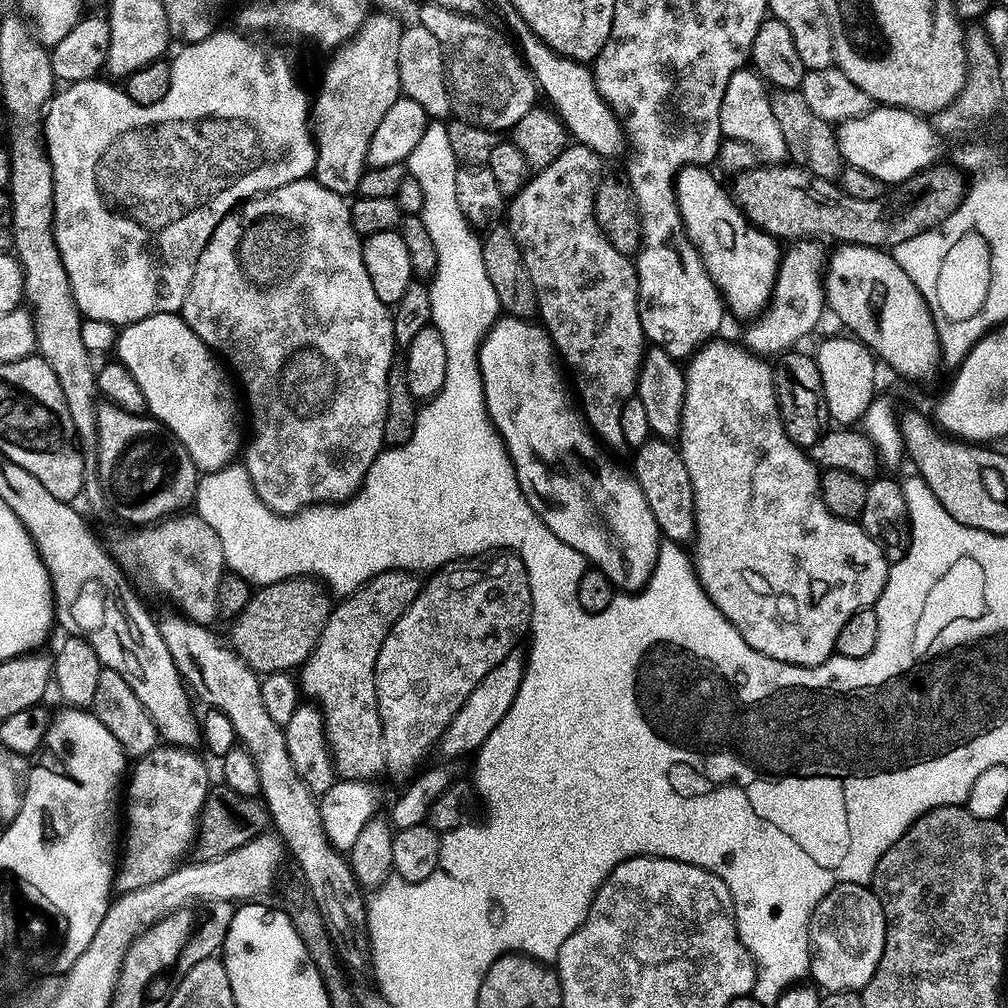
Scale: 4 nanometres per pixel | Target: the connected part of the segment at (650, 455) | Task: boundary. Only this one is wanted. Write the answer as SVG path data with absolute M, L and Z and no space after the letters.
M652 436L639 446L633 456L633 477L643 490L643 496L663 537L672 542L689 539L695 531L694 497L688 471L677 449L669 441Z

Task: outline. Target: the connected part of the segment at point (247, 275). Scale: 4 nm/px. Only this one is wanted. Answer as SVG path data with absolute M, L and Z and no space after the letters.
M305 178L275 188L245 201L240 210L233 210L214 230L210 242L196 263L196 273L184 299L184 320L202 338L207 348L232 363L231 371L238 374L248 396L252 416L252 438L246 448L244 465L252 488L269 509L280 515L295 515L305 507L321 503L343 502L354 496L364 476L379 455L384 444L384 424L387 414L387 376L394 366L392 351L397 351L392 332L393 313L383 304L370 286L370 274L362 262L362 237L354 230L349 201L334 190L326 190L314 178Z

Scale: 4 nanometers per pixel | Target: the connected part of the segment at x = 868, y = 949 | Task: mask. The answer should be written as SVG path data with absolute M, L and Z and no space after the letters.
M838 884L822 897L812 911L810 944L814 955L810 960L810 976L828 992L863 989L876 973L884 953L886 921L880 898L863 884Z

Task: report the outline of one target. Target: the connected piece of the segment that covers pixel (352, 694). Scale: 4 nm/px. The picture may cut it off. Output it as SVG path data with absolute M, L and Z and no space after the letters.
M389 570L373 576L367 584L345 595L340 605L331 609L329 618L320 631L320 643L312 649L311 656L304 661L298 672L298 684L305 693L320 699L324 731L330 745L334 768L345 780L371 781L380 771L385 771L384 731L380 727L380 710L376 702L376 659L390 626L399 620L408 605L416 599L418 583L415 575L404 570Z

